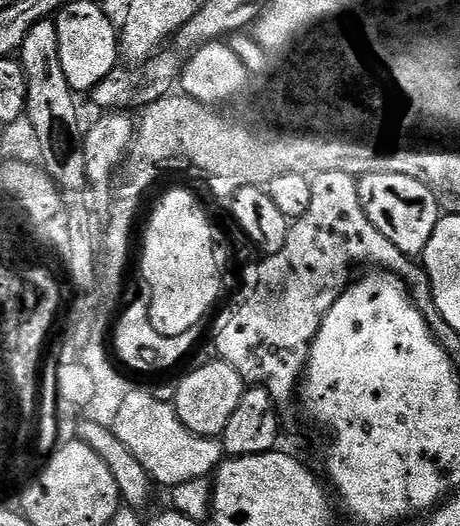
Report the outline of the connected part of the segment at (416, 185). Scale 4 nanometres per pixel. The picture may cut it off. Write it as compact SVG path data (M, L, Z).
M368 173L358 179L360 205L364 205L364 213L368 213L368 221L411 257L421 256L428 245L428 237L432 237L432 229L436 229L440 218L440 210L436 197L429 188L416 177L402 176L400 173Z

